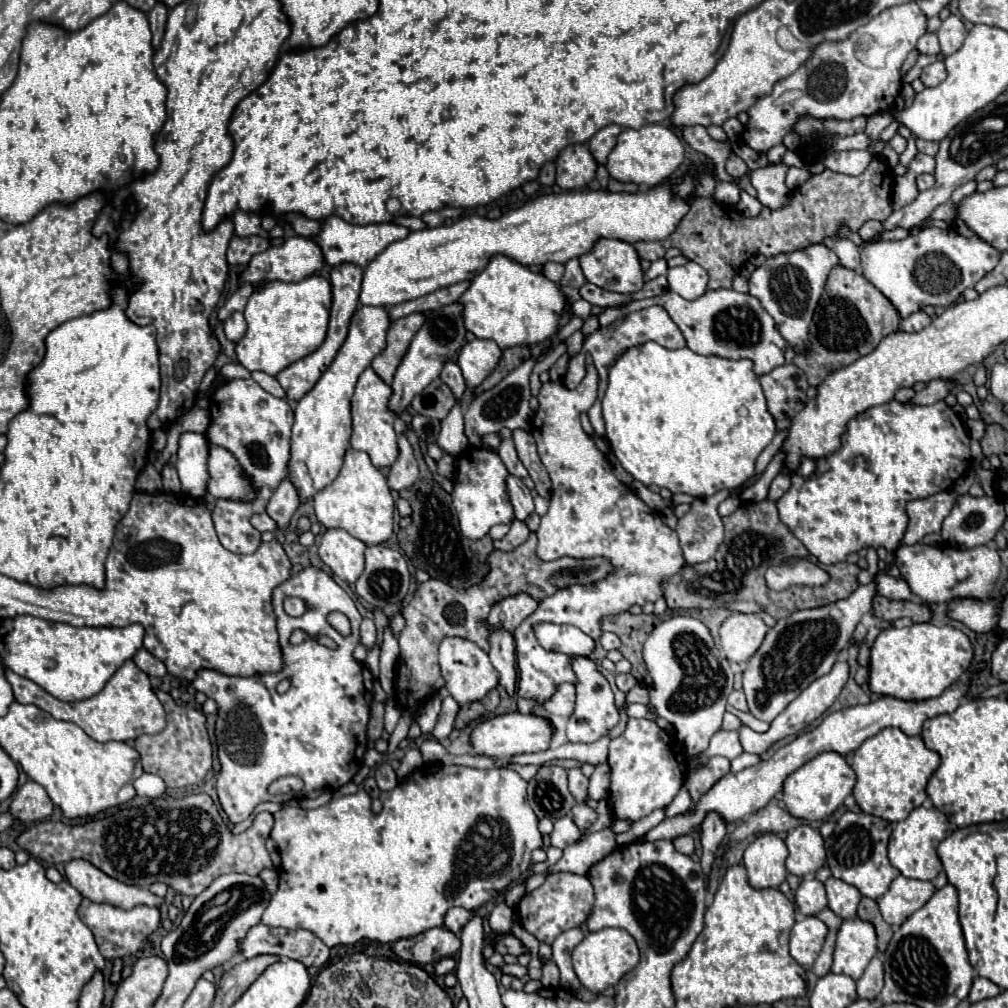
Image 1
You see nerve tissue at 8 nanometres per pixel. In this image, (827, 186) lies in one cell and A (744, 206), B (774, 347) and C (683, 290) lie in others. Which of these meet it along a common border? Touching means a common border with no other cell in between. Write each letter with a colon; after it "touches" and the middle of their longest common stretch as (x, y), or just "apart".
A: touches (748, 217)
B: touches (719, 288)
C: touches (704, 269)

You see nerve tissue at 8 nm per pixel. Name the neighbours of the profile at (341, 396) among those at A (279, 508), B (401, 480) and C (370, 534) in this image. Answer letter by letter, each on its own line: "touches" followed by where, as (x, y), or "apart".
A: touches (296, 487)
B: apart
C: touches (334, 478)

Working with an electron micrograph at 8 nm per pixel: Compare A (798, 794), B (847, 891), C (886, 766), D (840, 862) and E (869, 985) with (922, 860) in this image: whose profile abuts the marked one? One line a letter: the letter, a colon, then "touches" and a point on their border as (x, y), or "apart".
A: apart
B: apart
C: touches (907, 815)
D: touches (887, 851)
E: apart

